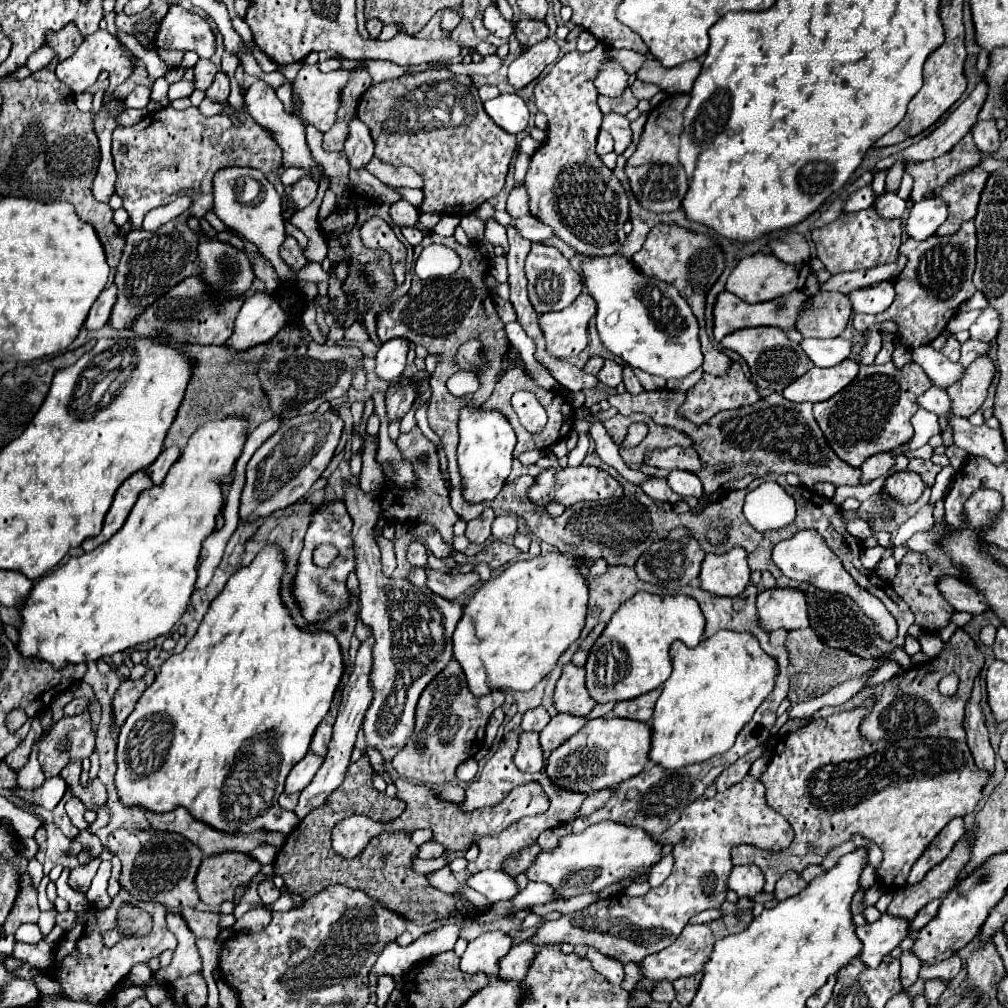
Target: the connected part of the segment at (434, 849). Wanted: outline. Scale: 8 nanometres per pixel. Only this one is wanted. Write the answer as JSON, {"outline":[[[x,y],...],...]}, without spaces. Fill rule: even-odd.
{"outline":[[[427,842],[423,846],[419,846],[419,858],[423,860],[431,860],[431,858],[439,858],[443,856],[445,848],[439,842]]]}

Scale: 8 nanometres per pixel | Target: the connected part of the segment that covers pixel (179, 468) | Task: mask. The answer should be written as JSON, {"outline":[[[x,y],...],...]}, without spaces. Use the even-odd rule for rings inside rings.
{"outline":[[[225,418],[221,422],[207,422],[201,426],[191,436],[179,462],[173,464],[173,470],[169,470],[165,482],[141,492],[129,518],[125,520],[125,526],[109,538],[109,542],[89,554],[83,554],[81,558],[71,558],[65,566],[41,578],[31,588],[29,596],[19,606],[19,654],[29,660],[37,658],[39,662],[49,662],[55,670],[61,670],[67,664],[95,662],[103,656],[113,656],[115,652],[129,650],[167,634],[187,610],[187,602],[197,580],[199,552],[205,538],[213,534],[215,516],[223,508],[223,476],[233,470],[243,444],[245,422],[241,422],[241,418]]]}

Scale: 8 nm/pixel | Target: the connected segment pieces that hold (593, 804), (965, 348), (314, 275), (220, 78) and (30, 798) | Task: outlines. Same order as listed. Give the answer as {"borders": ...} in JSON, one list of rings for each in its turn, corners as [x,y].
{"borders":[[[[605,788],[605,790],[599,790],[599,792],[593,792],[593,794],[589,794],[589,796],[583,800],[583,804],[581,804],[579,812],[575,814],[575,818],[587,816],[587,814],[591,814],[591,812],[599,810],[599,808],[605,804],[605,798],[609,798],[609,794],[611,794],[611,792],[613,792],[613,790]]],[[[967,340],[963,346],[961,346],[961,364],[971,364],[975,358],[983,356],[983,354],[989,354],[991,350],[991,344],[985,344],[985,342],[975,342],[975,340]]],[[[307,262],[299,272],[297,272],[297,282],[327,282],[327,272],[323,272],[321,264]]],[[[219,72],[215,82],[207,88],[207,98],[213,102],[219,102],[219,104],[227,102],[227,98],[229,98],[229,76],[225,72]]],[[[55,776],[55,778],[47,780],[41,788],[35,788],[35,790],[27,790],[27,788],[15,786],[13,788],[13,796],[17,796],[21,804],[41,806],[45,810],[53,810],[59,804],[59,800],[63,798],[65,790],[67,790],[65,780],[61,776]]]]}

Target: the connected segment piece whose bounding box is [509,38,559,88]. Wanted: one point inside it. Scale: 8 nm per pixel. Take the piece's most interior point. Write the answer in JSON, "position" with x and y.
{"position":[532,62]}

